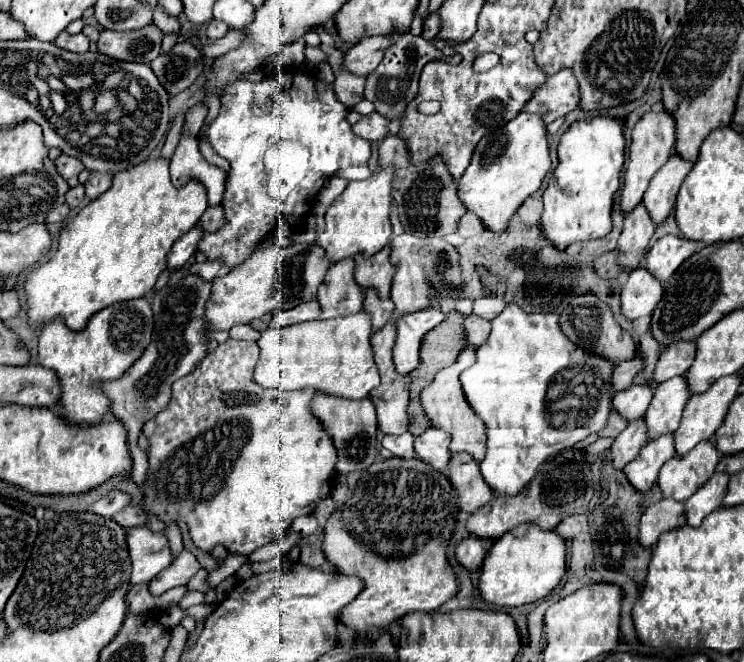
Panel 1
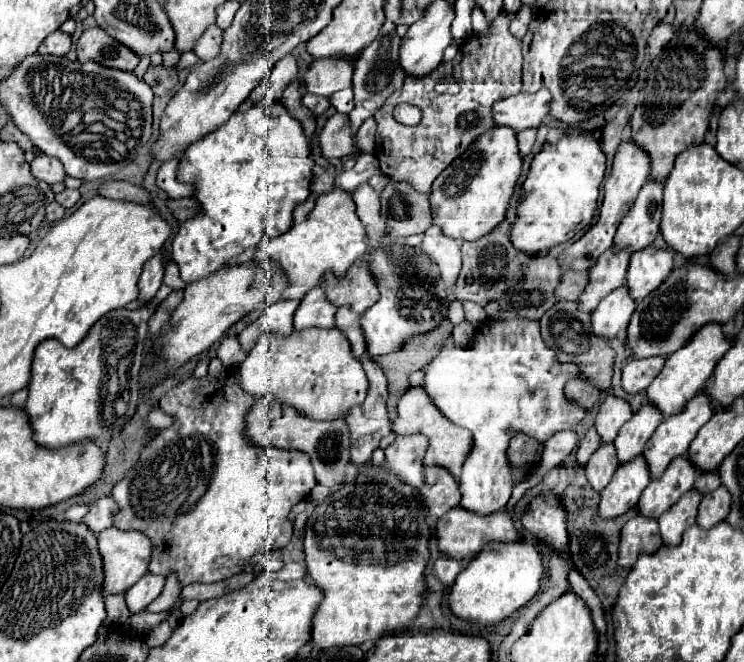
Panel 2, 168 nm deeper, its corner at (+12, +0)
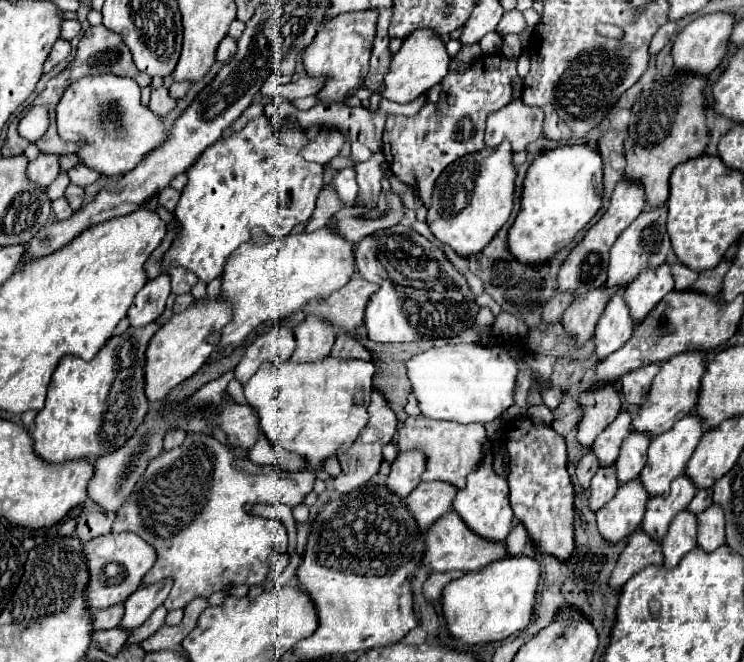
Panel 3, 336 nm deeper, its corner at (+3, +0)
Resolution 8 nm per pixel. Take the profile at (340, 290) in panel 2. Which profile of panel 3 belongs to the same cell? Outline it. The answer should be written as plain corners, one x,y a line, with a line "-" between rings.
353,277
345,287
331,293
327,299
309,301
303,313
321,317
331,325
347,333
353,333
363,323
365,305
369,301
369,295
375,291
377,291
375,283
369,283
361,277

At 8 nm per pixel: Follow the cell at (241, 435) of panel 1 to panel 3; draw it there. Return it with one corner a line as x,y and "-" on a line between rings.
187,435
185,443
177,449
161,453
155,461
149,463
143,477
137,481
129,501
119,511
113,533
137,533
157,551
157,561
143,577
141,585
151,585
161,579
173,579
171,593
165,599
169,611
183,609
197,597
211,597
217,591
223,591
229,585
259,585
269,573
269,555
287,551
287,531
279,519
269,519
249,513
255,505
289,505
295,507
303,497
313,489
315,473
309,469
303,471
285,471
275,466
261,466
237,459
225,445
215,437
207,435

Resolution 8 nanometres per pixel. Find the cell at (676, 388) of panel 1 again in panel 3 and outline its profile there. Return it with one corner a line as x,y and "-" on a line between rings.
631,431
629,437
623,441
619,459
615,461
615,471
617,471
619,483
627,483
627,481
639,477
639,473
647,461
649,441
651,441
649,435
641,435
637,431

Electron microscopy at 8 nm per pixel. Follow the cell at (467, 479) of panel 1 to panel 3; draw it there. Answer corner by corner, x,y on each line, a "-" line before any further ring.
421,481
409,497
403,501
409,505
409,511
413,517
417,517
417,527
421,531
427,531
433,521
437,521
441,515
453,509
453,499
457,495
457,489
443,481

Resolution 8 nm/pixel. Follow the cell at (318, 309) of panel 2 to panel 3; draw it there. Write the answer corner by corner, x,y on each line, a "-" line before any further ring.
313,315
295,329
297,347
291,355
291,361
321,361
329,355
335,343
335,327
327,321
321,321

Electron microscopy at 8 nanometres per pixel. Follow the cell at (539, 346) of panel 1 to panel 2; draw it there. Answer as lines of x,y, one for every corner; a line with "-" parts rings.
500,309
498,319
488,319
482,325
482,329
476,333
476,339
470,347
457,348
444,345
440,355
424,371
426,371
426,379
422,381
422,385
426,393
432,397
432,401
436,403
436,407
452,423
472,431
474,451
470,451
468,461
462,467
460,505
480,515
488,515
498,509
504,509
512,495
514,479
512,479
512,465
508,461
508,445
512,437
516,437
518,433
524,433
528,437
534,437
538,443
546,443
558,431
576,429
578,423
586,417
586,409
564,395
564,385
570,379
580,377
580,371
576,369
576,365
560,365
556,361
556,355
552,353
552,349
544,345
538,321
520,317
506,309

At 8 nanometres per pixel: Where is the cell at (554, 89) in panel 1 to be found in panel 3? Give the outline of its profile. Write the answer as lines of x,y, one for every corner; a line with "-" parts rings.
517,99
487,117
485,145
495,149
503,141
509,141
513,153
517,153
541,137
541,127
543,111
523,105
521,99

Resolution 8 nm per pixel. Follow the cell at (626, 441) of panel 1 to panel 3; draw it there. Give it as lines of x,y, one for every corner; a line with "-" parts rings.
603,467
597,471
597,475
591,479
591,497
589,497
589,509
591,511
599,511
601,507
605,507
613,495
617,493
617,477
615,477
615,469
611,467

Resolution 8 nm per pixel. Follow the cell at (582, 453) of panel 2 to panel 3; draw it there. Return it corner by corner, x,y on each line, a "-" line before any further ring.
589,451
581,461
579,461
579,465
577,465
577,481
579,481
579,485
583,487
583,489
589,489
589,483
591,483
591,479
593,479
593,475
597,473
597,469
599,469
599,465
597,465
597,459
595,459
595,455
593,455
593,451

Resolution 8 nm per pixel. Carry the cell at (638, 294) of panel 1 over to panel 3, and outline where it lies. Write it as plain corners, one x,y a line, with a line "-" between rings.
623,293
613,295
595,327
595,359
601,361
619,347
623,347
625,341
633,335
633,327
635,323
623,301

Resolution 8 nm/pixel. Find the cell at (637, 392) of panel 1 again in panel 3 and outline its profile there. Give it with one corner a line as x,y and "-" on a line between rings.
621,411
619,417
591,445
599,461
599,467
609,467
615,463
619,455
619,447
629,433
631,433
631,415
627,411

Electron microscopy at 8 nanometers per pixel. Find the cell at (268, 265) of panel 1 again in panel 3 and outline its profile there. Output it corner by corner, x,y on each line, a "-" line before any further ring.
223,299
195,301
187,311
177,313
167,321
155,337
149,341
145,351
145,395
149,401
161,401
173,387
189,379
211,355
209,337
221,331
231,321
231,307

